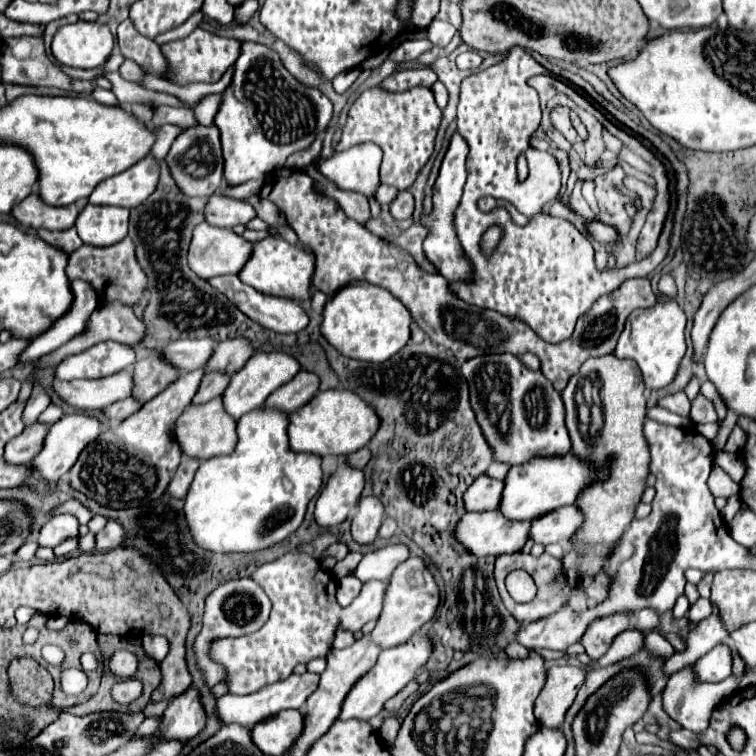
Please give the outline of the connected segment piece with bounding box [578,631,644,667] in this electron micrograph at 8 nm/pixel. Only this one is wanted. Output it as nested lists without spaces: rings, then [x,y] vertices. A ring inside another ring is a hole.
[[[622,631],[614,637],[606,655],[592,661],[586,653],[582,653],[582,655],[578,655],[578,661],[582,665],[588,665],[588,667],[606,667],[606,665],[614,665],[618,661],[632,657],[634,653],[638,653],[642,649],[642,645],[644,645],[644,633],[642,631]]]

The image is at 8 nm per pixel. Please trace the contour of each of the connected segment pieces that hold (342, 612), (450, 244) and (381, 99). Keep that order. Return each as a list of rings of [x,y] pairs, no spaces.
[[[290,551],[284,557],[262,565],[252,577],[272,601],[270,619],[260,631],[238,639],[218,639],[210,649],[212,657],[226,667],[230,693],[236,695],[248,695],[248,691],[256,693],[264,685],[286,679],[298,663],[324,657],[332,647],[338,625],[348,631],[358,631],[364,623],[378,619],[388,585],[386,581],[368,581],[350,607],[340,607],[336,603],[334,575],[324,571],[318,559],[300,551]]]
[[[456,133],[450,141],[448,153],[442,161],[440,175],[438,175],[436,185],[434,185],[434,207],[432,207],[430,215],[424,215],[420,219],[421,224],[428,229],[428,235],[424,239],[424,253],[438,267],[440,275],[444,275],[450,283],[470,281],[474,275],[472,263],[468,263],[468,257],[464,255],[464,251],[460,251],[460,241],[456,239],[456,229],[454,229],[454,213],[456,213],[456,207],[458,207],[460,197],[462,197],[462,187],[466,183],[466,167],[464,167],[466,155],[468,155],[468,145]]]
[[[417,86],[402,93],[372,87],[362,91],[362,95],[354,101],[354,107],[350,107],[348,121],[342,129],[342,139],[336,151],[346,151],[368,141],[378,143],[384,153],[380,165],[380,181],[404,191],[412,185],[420,167],[424,167],[424,163],[430,159],[440,121],[442,111],[438,109],[434,93],[428,87]]]

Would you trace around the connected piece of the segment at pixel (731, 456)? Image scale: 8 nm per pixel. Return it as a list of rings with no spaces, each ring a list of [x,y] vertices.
[[[720,451],[720,453],[716,453],[716,463],[720,463],[720,467],[724,467],[726,473],[728,473],[736,483],[742,481],[742,477],[744,477],[744,473],[746,473],[746,465],[744,465],[740,453]]]

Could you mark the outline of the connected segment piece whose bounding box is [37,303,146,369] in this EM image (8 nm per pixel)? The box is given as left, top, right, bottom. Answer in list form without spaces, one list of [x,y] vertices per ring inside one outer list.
[[[108,303],[106,307],[98,307],[90,317],[92,319],[88,321],[88,329],[84,333],[72,337],[64,347],[43,356],[37,368],[56,367],[56,363],[60,363],[64,357],[80,353],[94,343],[108,339],[134,347],[146,335],[144,323],[130,311],[130,307],[122,303]]]

